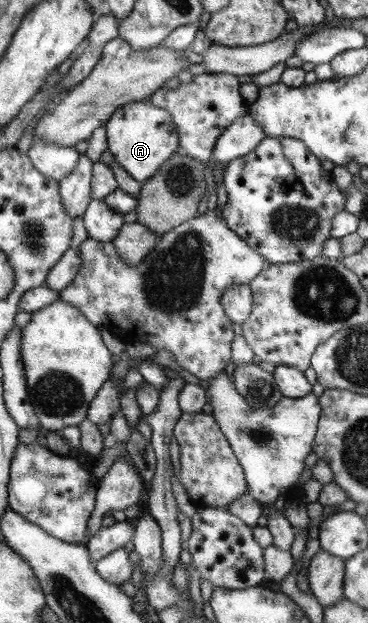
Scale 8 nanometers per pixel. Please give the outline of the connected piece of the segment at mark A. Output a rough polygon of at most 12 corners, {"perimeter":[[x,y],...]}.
{"perimeter":[[147,99],[104,124],[115,163],[138,182],[179,152],[172,116]]}

